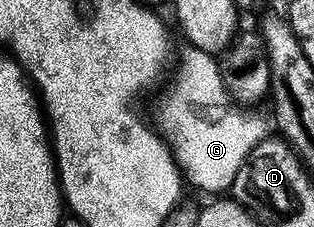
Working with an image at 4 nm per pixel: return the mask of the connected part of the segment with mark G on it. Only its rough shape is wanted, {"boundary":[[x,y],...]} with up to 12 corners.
{"boundary":[[187,44],[156,128],[185,180],[222,195],[268,137],[215,54]]}

